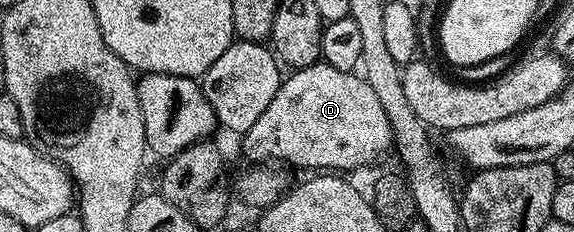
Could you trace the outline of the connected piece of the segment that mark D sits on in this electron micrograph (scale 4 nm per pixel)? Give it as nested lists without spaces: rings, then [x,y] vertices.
[[[323,60],[313,66],[293,69],[292,74],[281,81],[274,100],[266,107],[266,112],[258,116],[254,128],[243,131],[244,158],[248,164],[283,164],[301,166],[308,172],[348,172],[372,166],[387,150],[394,146],[392,125],[378,100],[372,85],[359,73],[347,70],[338,72]]]

